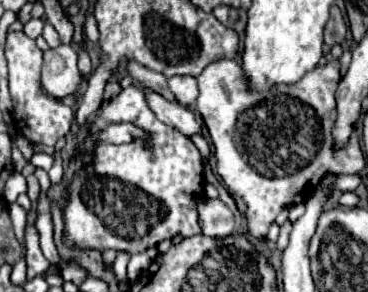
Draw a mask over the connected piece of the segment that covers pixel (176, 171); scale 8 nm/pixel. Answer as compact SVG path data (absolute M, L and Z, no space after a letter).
M133 86L101 104L93 118L79 128L81 140L103 132L103 114L109 114L109 122L133 122L139 128L149 130L151 142L147 146L141 142L121 146L107 142L95 144L91 164L83 166L67 184L63 242L69 248L81 250L125 250L129 254L139 254L165 238L199 234L197 205L205 196L205 180L201 154L195 144L179 134L179 130L157 120L143 98L143 92Z

